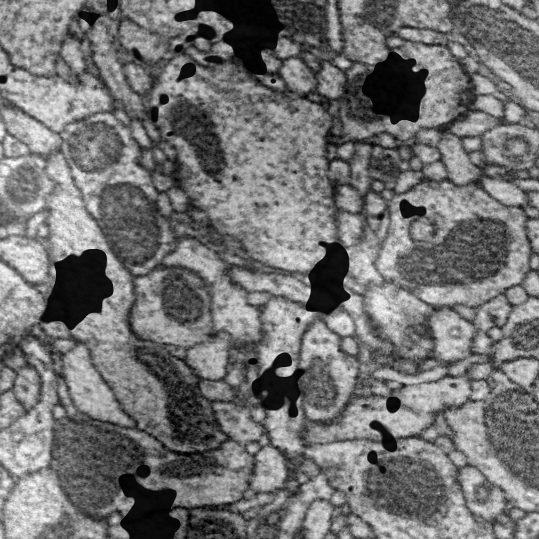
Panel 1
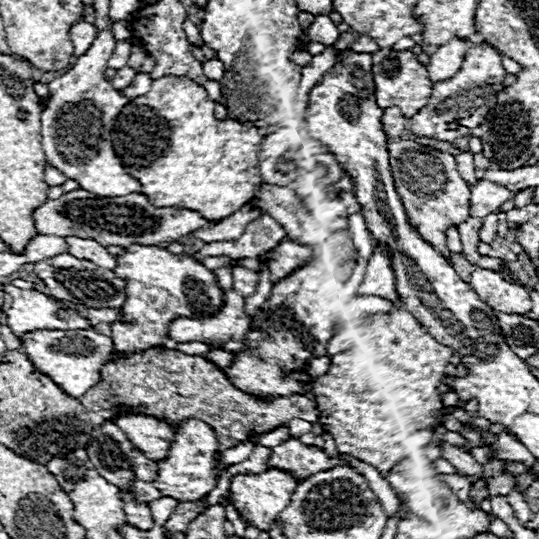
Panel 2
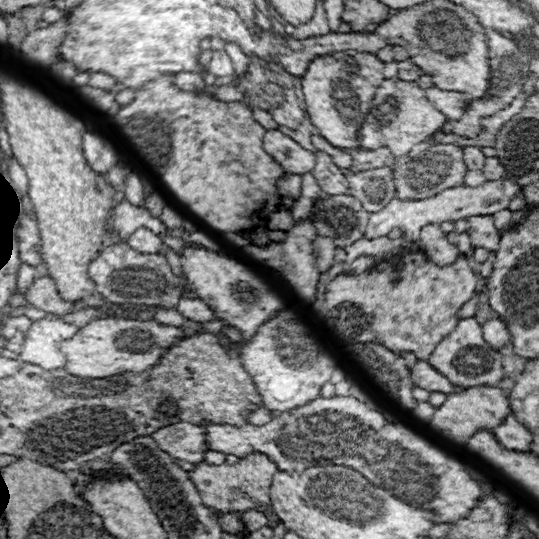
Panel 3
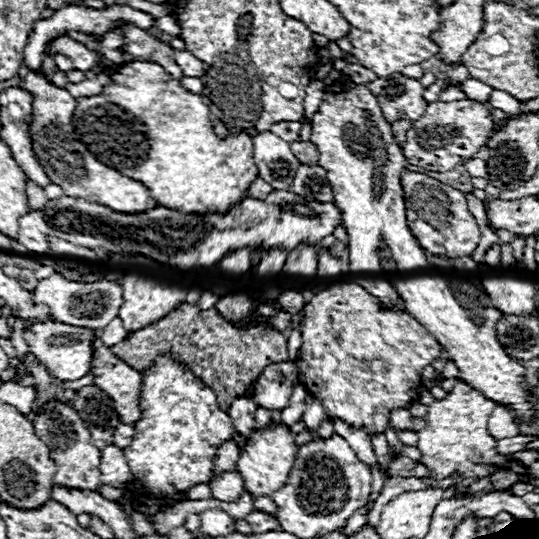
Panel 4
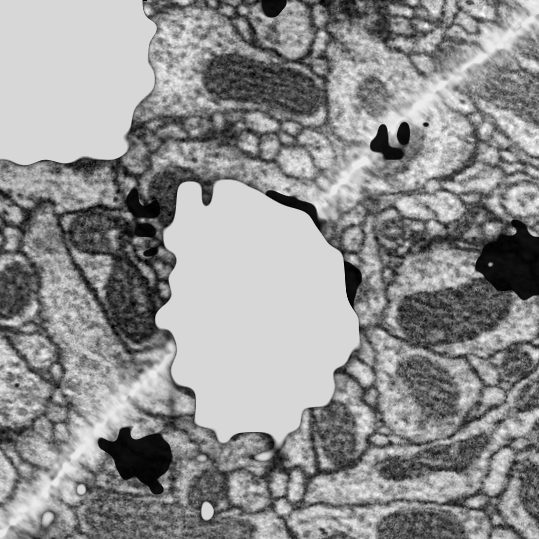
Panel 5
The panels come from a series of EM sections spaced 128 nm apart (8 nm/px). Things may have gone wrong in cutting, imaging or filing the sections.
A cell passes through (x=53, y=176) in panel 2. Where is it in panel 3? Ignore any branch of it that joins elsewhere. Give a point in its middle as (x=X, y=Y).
(x=100, y=154)

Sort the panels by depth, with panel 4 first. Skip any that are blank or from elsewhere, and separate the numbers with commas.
4, 2, 3, 5, 1

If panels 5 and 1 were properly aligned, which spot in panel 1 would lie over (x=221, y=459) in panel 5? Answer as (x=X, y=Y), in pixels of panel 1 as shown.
(x=197, y=391)

